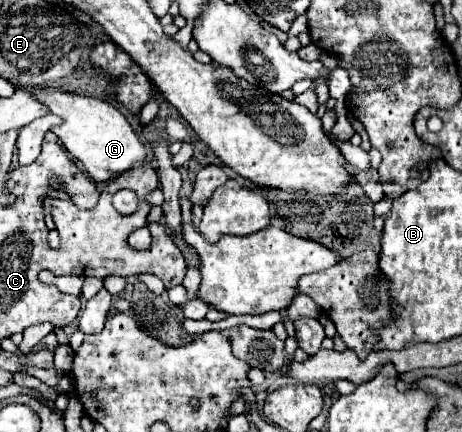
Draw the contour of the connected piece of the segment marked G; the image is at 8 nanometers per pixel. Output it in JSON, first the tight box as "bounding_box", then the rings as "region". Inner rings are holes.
{"bounding_box":[36,90,146,182],"region":[[[42,90],[36,94],[36,98],[42,100],[52,114],[62,118],[62,124],[54,126],[54,134],[60,138],[62,146],[72,154],[72,158],[86,168],[94,182],[108,182],[130,168],[146,164],[144,144],[138,140],[130,122],[116,106],[92,96],[62,90]]]}

